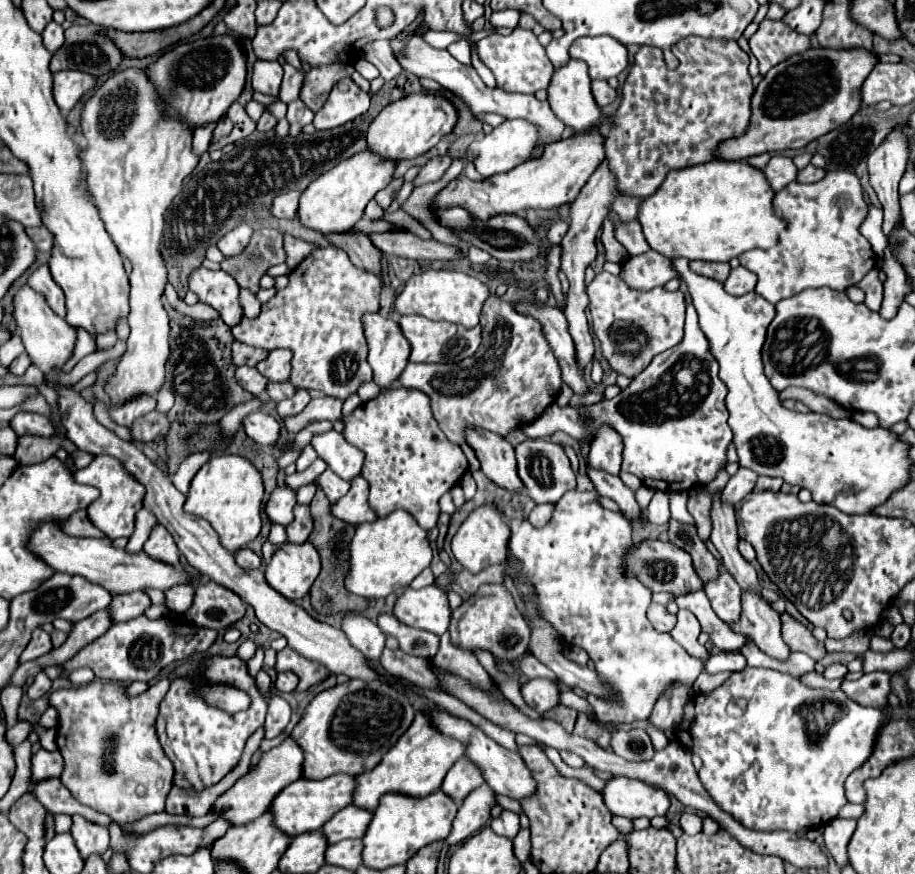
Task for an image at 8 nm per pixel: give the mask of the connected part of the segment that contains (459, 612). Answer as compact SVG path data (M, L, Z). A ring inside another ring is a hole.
M481 585L475 595L471 595L453 611L449 635L459 649L483 649L497 659L515 661L527 651L531 629L521 617L515 597L507 591L505 585Z

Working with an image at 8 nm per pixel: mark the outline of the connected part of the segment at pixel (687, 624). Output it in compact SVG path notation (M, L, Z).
M679 609L679 613L677 613L677 625L675 625L675 629L671 631L671 637L673 637L681 647L685 647L685 651L687 651L689 655L697 657L697 659L703 663L703 667L705 667L705 663L707 663L707 659L709 659L709 653L707 653L707 649L705 649L703 645L697 643L699 633L701 633L701 627L699 627L697 617L695 617L691 611L687 611L687 609Z

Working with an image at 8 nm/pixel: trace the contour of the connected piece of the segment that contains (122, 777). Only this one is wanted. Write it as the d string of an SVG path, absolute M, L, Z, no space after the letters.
M209 657L179 665L137 697L125 697L123 687L103 681L91 681L85 687L63 687L51 693L49 703L59 711L57 747L65 759L61 781L79 803L109 815L119 825L135 823L165 809L165 799L173 785L173 765L157 741L155 717L171 681L193 681L197 693L221 711L239 713L249 707L245 691L225 683L211 683L205 677L207 661Z

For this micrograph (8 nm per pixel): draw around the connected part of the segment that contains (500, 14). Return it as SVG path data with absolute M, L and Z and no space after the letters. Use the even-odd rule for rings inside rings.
M497 11L491 15L491 25L493 27L511 27L515 29L519 23L519 11Z

